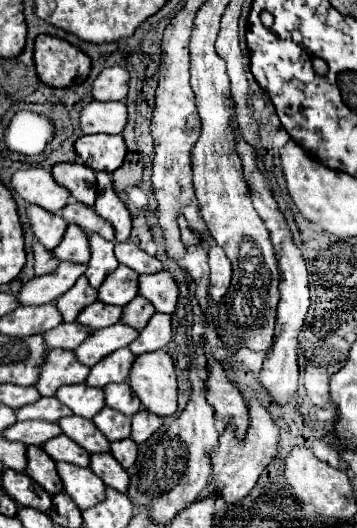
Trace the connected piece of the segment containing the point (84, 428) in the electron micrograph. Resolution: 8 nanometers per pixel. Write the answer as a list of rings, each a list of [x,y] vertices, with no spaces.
[[[70,416],[70,418],[62,418],[58,424],[68,438],[72,438],[76,444],[80,444],[90,454],[110,452],[108,438],[94,426],[92,420],[86,420],[82,416]]]

